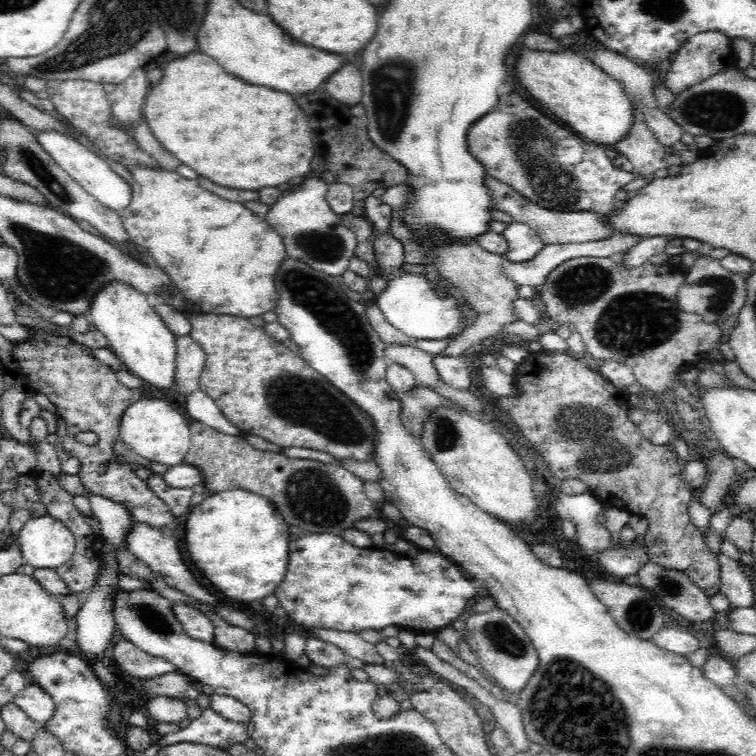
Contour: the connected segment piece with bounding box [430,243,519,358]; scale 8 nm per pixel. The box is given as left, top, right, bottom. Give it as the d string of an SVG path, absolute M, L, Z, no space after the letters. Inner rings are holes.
M451 243L450 247L439 249L434 253L430 253L436 267L440 269L440 273L444 277L448 277L454 285L458 285L464 295L466 295L469 304L479 312L478 321L470 326L470 330L464 330L452 346L446 346L441 352L442 356L463 357L462 354L474 344L494 338L500 332L504 332L504 328L508 324L514 324L518 318L514 313L513 302L519 298L518 283L502 274L502 257L499 254L484 251L479 245L470 243Z

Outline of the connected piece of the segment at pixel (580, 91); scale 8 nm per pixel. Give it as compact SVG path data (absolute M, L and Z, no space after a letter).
M526 47L520 50L514 62L514 72L526 94L546 106L584 140L608 144L612 148L629 131L634 107L620 82L570 47L560 51Z

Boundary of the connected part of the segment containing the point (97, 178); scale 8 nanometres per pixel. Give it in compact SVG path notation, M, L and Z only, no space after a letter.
M39 132L38 143L44 150L58 163L58 165L67 172L74 181L78 182L86 193L96 198L106 209L116 213L124 211L132 199L132 187L124 178L121 178L110 168L101 157L81 145L73 138L58 134L57 132Z

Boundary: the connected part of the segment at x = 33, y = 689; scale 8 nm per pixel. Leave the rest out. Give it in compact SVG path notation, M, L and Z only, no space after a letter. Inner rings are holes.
M28 684L14 695L13 701L36 724L46 723L55 712L52 697L38 686Z

